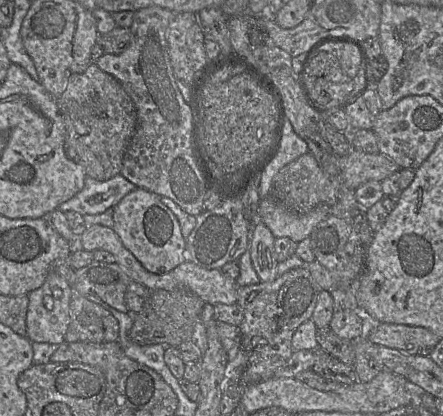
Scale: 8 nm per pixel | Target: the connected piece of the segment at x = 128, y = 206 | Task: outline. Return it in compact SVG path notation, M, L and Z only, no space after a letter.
M137 187L135 190L125 195L120 202L114 206L113 221L112 229L120 237L122 244L149 272L165 274L186 261L186 238L184 238L181 233L177 217L162 203L159 194Z

